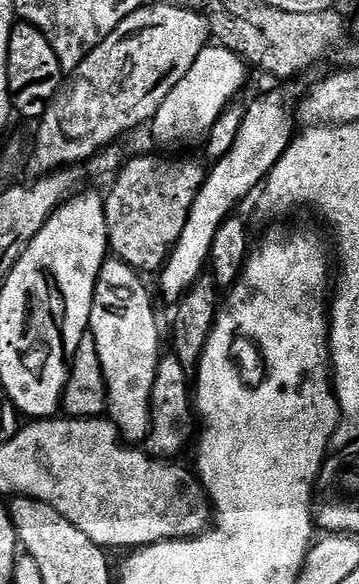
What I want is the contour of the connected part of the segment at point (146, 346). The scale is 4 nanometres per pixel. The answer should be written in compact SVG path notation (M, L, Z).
M107 260L100 268L100 276L96 280L94 299L90 309L90 329L88 331L89 337L94 339L94 348L98 353L103 380L106 382L106 404L109 421L114 423L119 435L130 444L145 443L150 431L150 397L152 396L154 373L160 357L160 351L158 351L158 322L154 319L154 306L150 303L150 294L141 281L145 282L138 271L128 264L117 260Z

